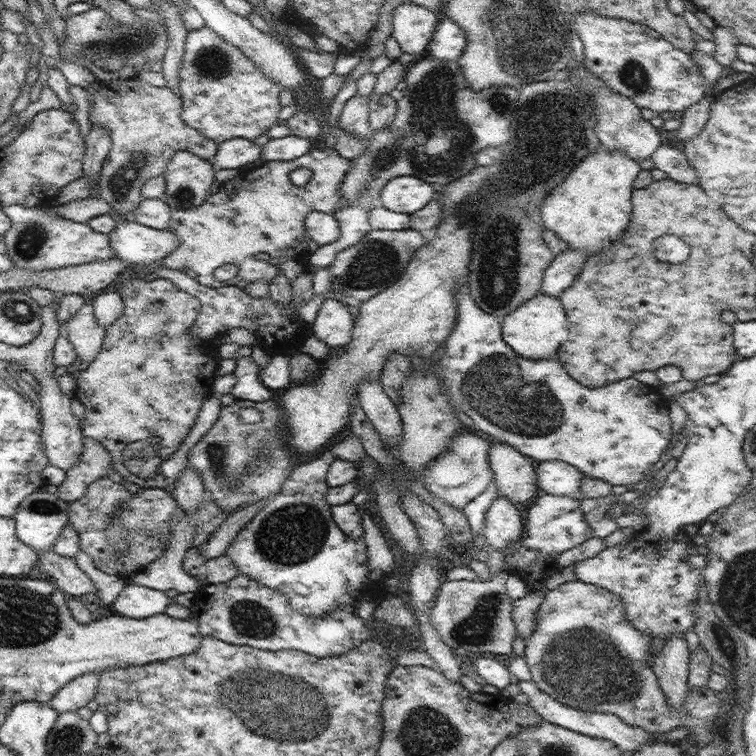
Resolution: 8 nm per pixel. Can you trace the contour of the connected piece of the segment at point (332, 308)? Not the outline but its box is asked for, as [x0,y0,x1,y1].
[313,298,354,348]

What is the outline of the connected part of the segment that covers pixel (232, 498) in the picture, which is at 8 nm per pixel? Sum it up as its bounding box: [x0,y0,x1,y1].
[187,398,297,514]

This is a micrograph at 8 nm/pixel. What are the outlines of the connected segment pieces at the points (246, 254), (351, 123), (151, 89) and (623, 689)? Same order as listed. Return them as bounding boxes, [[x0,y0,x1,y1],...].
[[162,147,352,288],[339,94,372,138],[87,72,219,214],[524,580,723,746]]

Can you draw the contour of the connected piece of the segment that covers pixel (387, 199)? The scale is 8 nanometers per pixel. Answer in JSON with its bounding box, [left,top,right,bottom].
[378,176,436,215]

